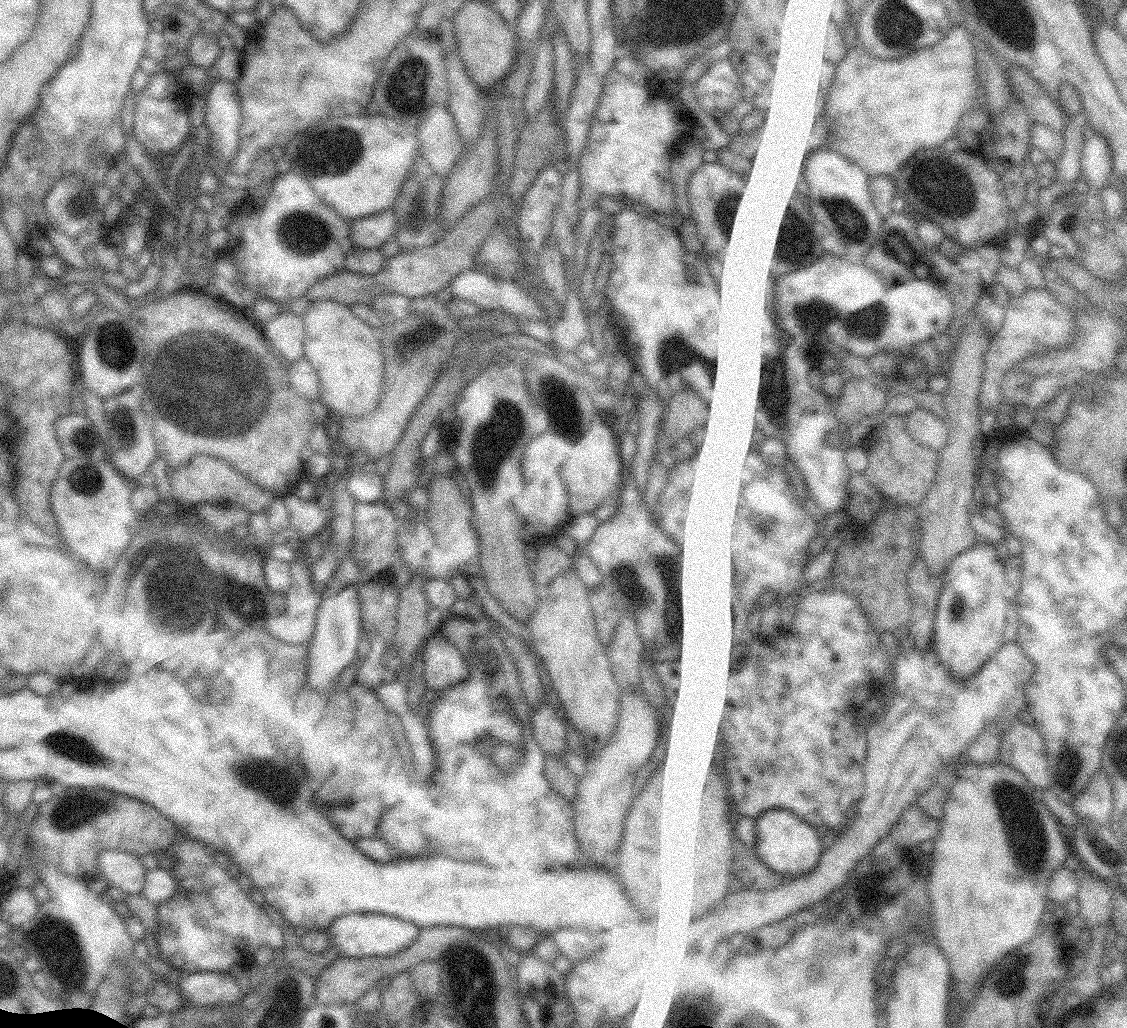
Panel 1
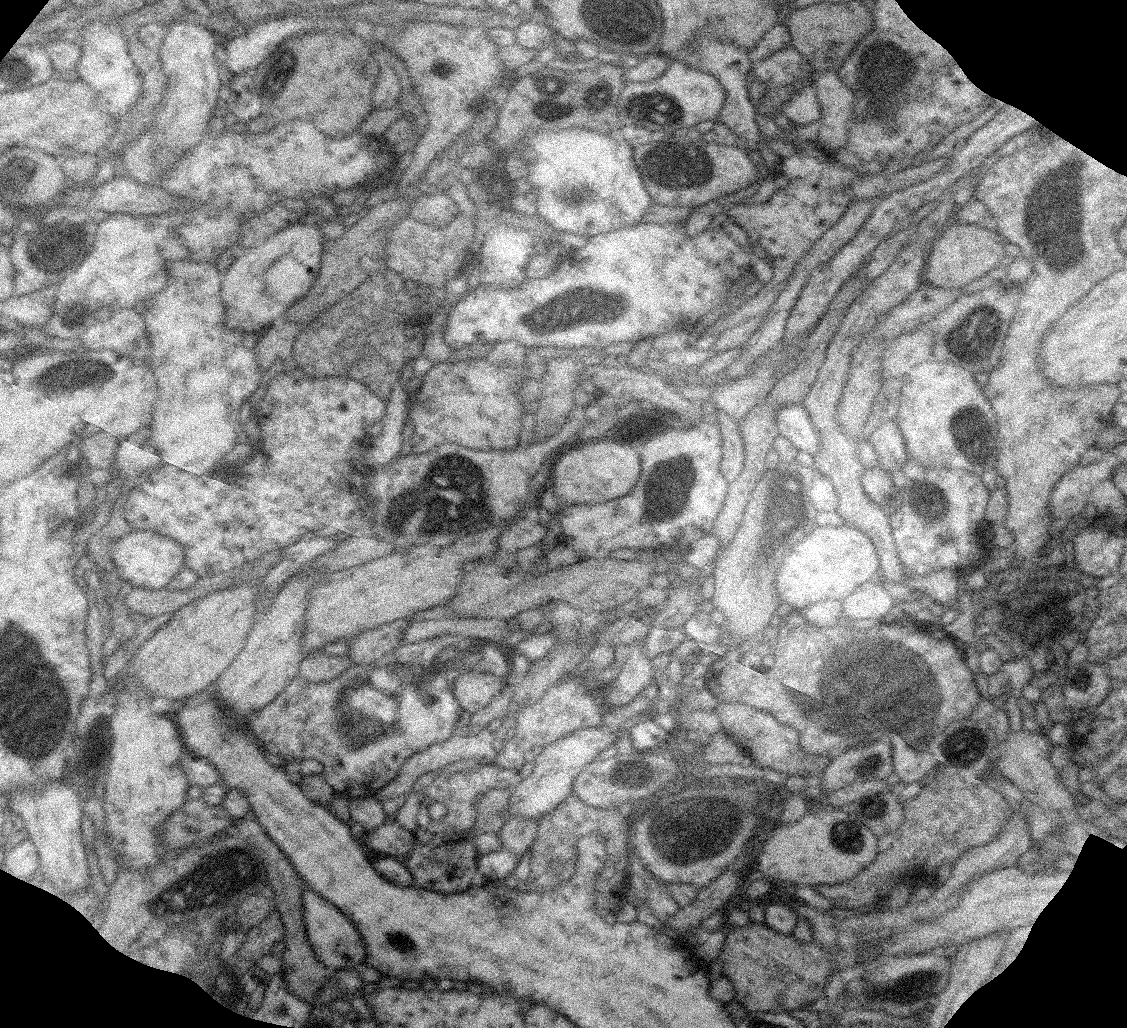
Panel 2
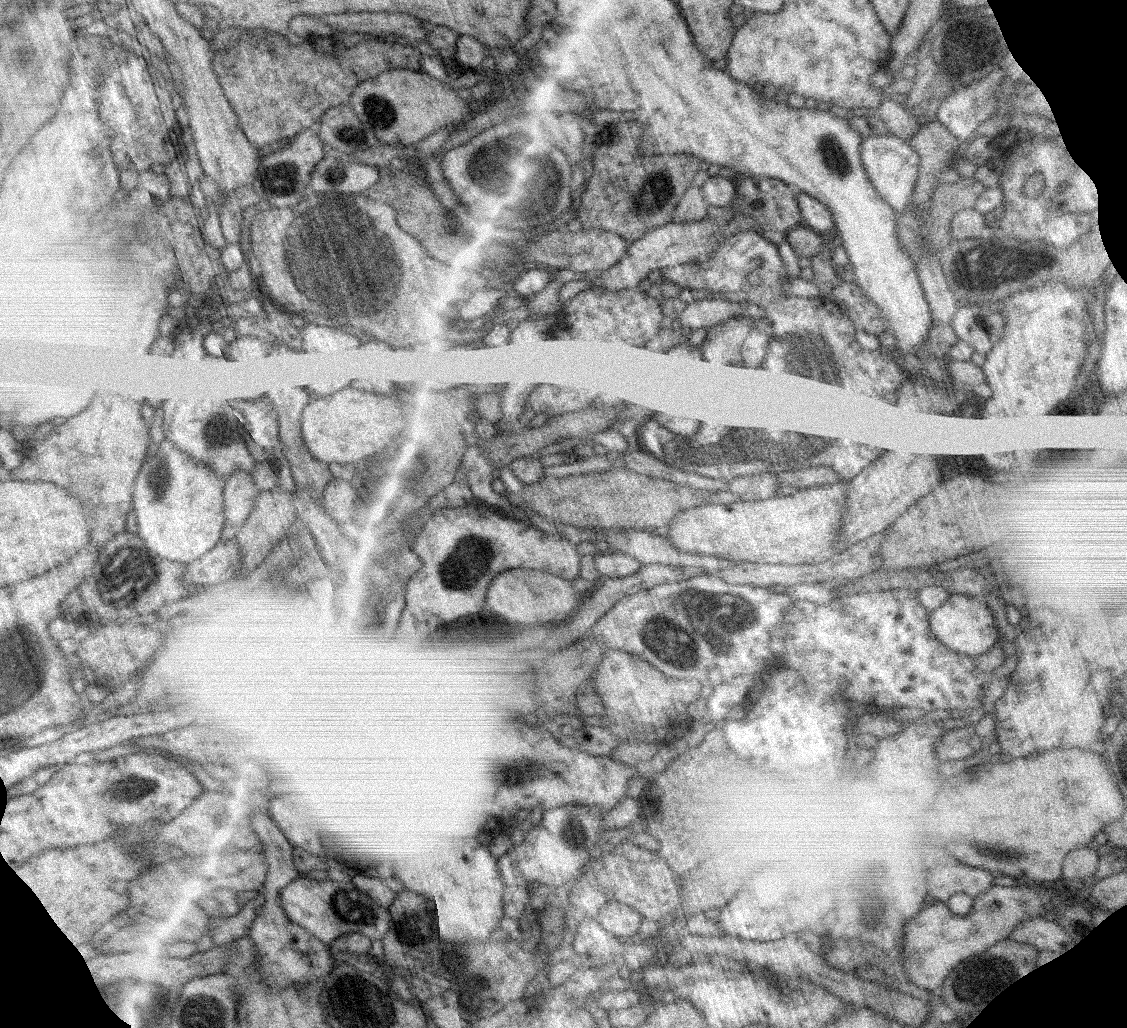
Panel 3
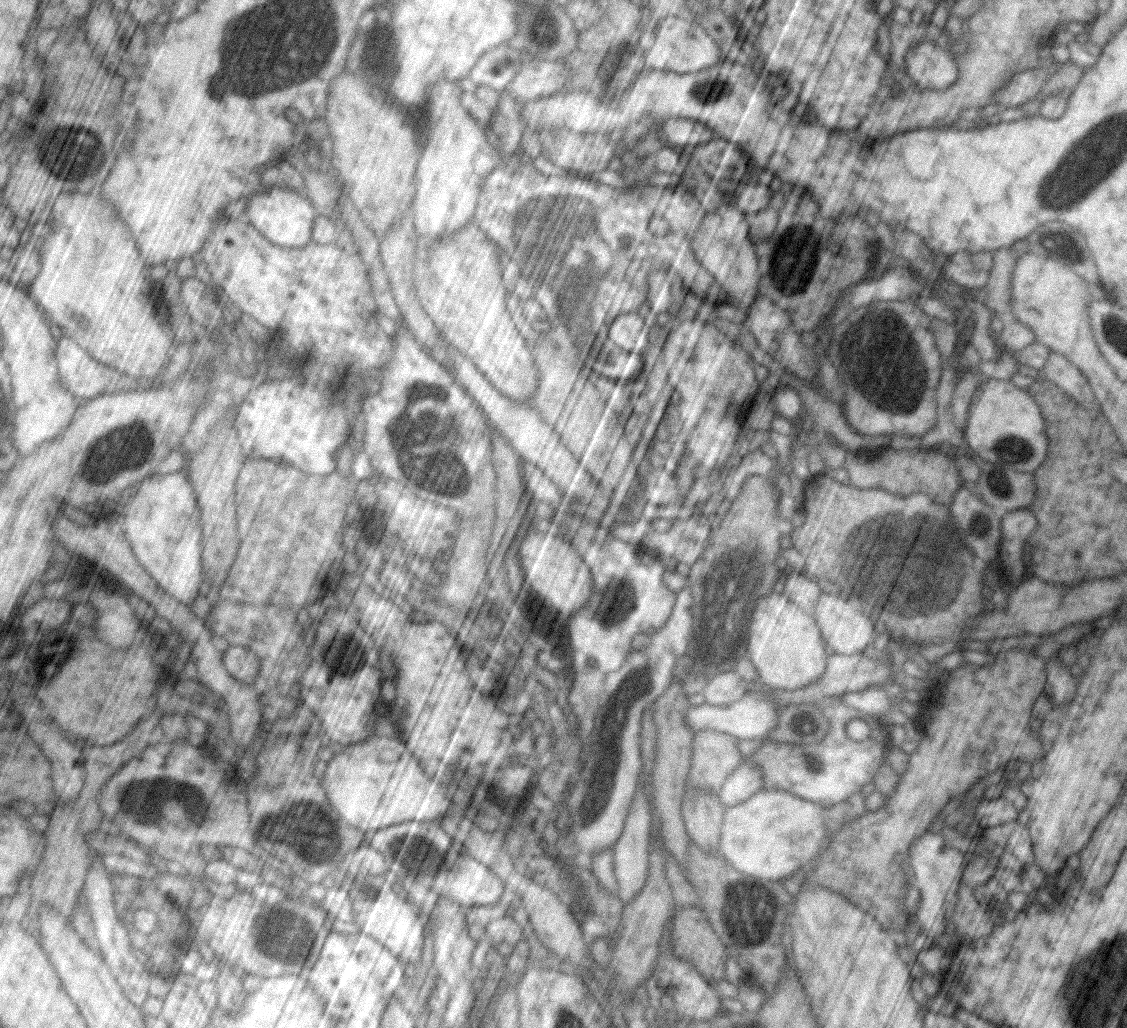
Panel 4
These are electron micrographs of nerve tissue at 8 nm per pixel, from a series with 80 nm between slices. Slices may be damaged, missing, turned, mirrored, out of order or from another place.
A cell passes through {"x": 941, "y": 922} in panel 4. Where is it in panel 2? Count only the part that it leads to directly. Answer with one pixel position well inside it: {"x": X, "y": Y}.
{"x": 1092, "y": 484}

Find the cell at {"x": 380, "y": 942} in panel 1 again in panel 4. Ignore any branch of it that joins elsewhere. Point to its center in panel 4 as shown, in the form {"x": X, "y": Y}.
{"x": 679, "y": 47}

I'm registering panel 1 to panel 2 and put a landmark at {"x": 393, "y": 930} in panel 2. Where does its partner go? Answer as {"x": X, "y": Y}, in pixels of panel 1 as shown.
{"x": 322, "y": 883}

